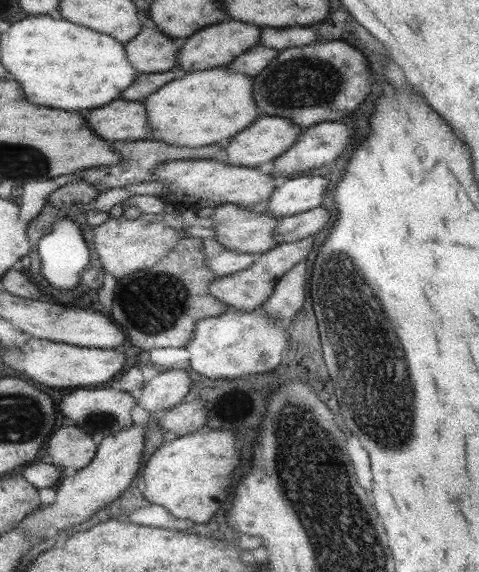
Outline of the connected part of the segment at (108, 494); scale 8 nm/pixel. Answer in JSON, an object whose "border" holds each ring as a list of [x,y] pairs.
{"border":[[[133,424],[122,431],[103,436],[97,443],[94,457],[82,469],[76,470],[72,476],[64,477],[54,487],[53,503],[40,505],[38,509],[26,514],[26,519],[22,519],[22,527],[16,527],[16,531],[22,531],[32,539],[42,539],[46,531],[64,529],[82,523],[90,519],[104,505],[118,499],[138,471],[139,457],[144,443],[143,428],[144,425]]]}

